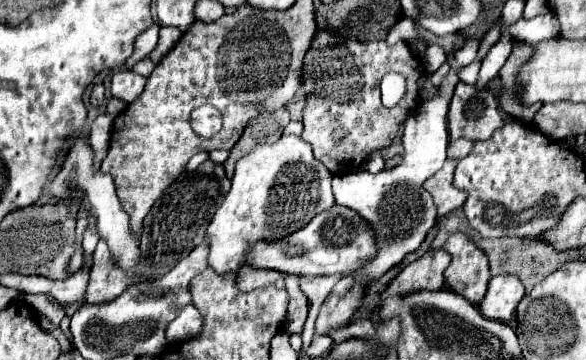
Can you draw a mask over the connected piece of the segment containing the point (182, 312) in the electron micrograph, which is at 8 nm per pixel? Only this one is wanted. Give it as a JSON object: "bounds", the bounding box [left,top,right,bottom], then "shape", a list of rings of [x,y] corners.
{"bounds":[167,305,203,341],"shape":[[[187,305],[179,309],[175,321],[167,327],[167,341],[187,341],[193,339],[203,329],[203,317],[197,307]]]}

